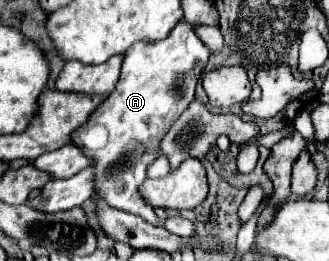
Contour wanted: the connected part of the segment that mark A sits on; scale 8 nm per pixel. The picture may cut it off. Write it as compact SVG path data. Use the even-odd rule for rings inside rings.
M179 21L177 27L163 41L139 41L125 51L121 77L115 91L107 101L91 115L87 125L79 127L73 135L73 143L81 145L83 153L95 159L97 195L111 207L141 215L153 225L161 225L167 231L193 237L195 223L183 217L159 219L151 205L139 193L139 185L147 179L147 165L159 157L159 139L169 131L171 123L193 101L195 85L203 73L211 51L195 35L195 29L187 21Z

